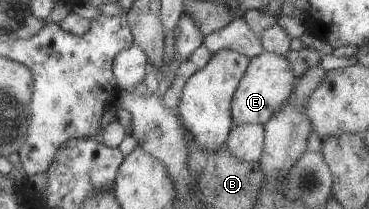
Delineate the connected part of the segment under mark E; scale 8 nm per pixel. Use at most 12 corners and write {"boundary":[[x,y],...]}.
{"boundary":[[284,55],[250,58],[230,100],[233,125],[263,126],[290,98]]}

